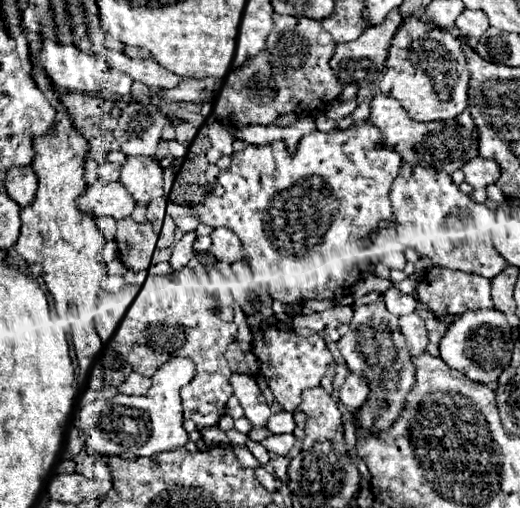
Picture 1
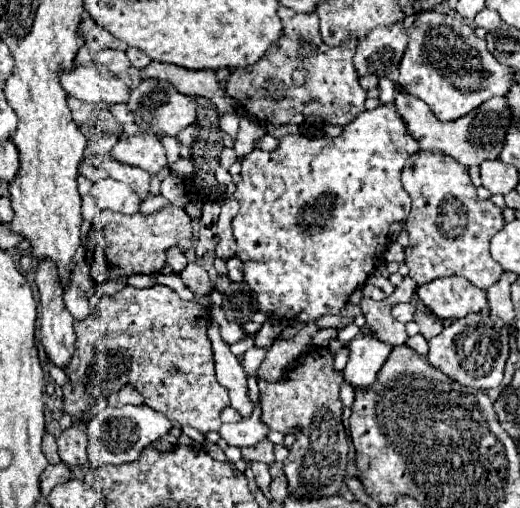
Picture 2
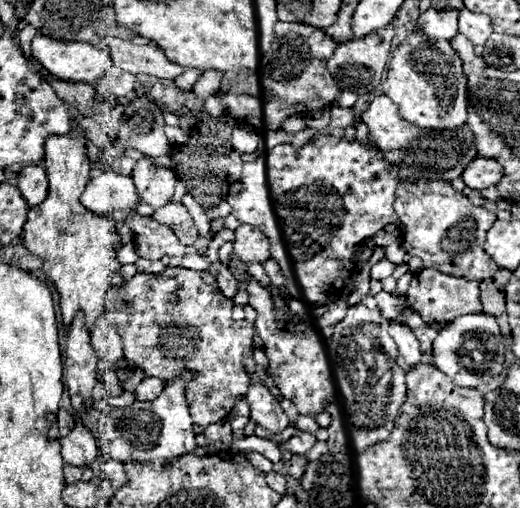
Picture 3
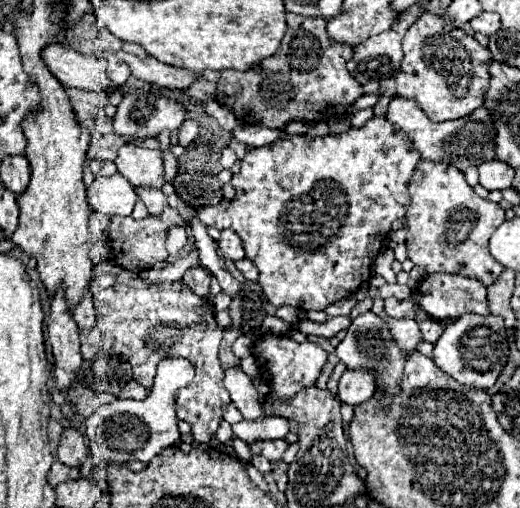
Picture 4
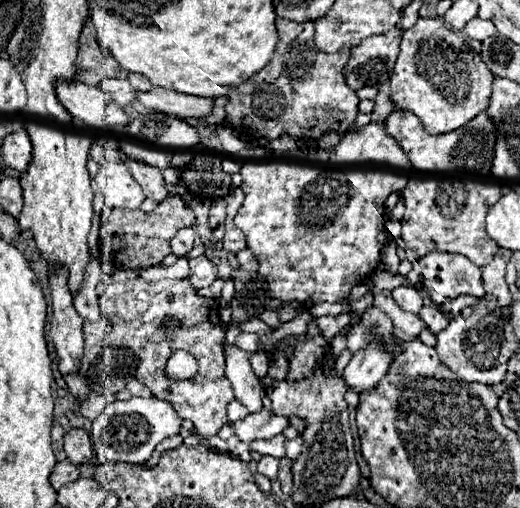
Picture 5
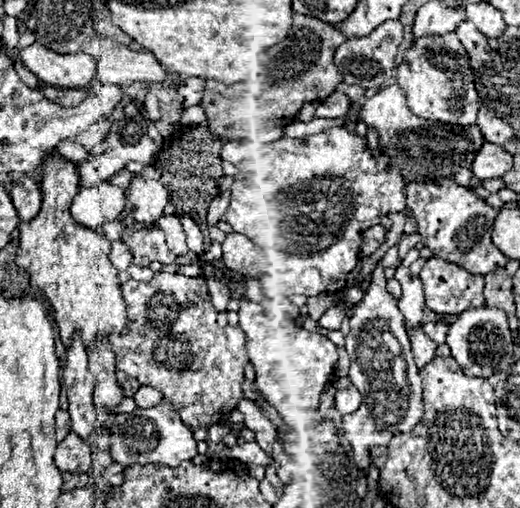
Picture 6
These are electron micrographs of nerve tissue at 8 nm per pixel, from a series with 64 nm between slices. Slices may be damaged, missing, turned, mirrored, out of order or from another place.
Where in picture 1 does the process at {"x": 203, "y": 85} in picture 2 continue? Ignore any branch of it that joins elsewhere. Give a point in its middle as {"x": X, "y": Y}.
{"x": 146, "y": 70}

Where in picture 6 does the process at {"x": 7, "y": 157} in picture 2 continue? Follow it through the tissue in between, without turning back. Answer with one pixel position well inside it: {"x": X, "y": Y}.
{"x": 26, "y": 198}

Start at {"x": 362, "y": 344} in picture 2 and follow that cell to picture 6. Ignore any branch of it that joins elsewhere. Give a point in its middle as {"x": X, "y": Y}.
{"x": 349, "y": 401}

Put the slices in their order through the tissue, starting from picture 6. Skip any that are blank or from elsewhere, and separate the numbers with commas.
6, 3, 1, 4, 5, 2

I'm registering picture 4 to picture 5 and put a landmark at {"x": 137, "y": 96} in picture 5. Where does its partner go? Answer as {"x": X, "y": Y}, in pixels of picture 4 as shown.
{"x": 133, "y": 69}

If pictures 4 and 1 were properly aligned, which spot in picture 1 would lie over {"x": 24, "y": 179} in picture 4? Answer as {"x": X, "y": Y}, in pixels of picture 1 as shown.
{"x": 26, "y": 184}

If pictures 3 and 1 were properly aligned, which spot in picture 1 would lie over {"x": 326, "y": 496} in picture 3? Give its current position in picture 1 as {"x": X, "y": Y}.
{"x": 310, "y": 495}

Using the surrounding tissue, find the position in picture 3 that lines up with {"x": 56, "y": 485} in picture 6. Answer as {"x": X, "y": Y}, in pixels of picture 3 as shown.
{"x": 62, "y": 477}

